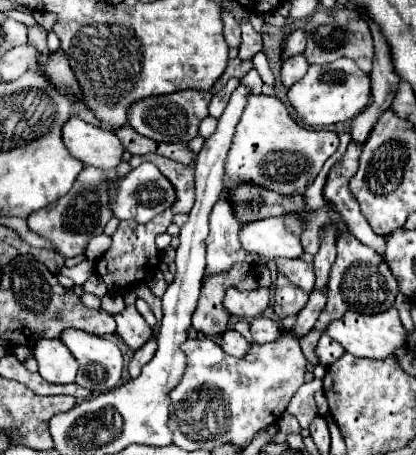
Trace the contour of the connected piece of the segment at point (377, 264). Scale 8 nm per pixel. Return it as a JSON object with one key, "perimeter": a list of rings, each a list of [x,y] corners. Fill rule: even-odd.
{"perimeter":[[[342,232],[338,236],[336,246],[338,246],[338,256],[330,270],[328,304],[320,314],[318,324],[312,330],[312,336],[322,334],[322,330],[328,326],[328,322],[340,318],[346,310],[354,310],[354,312],[362,312],[362,314],[384,312],[394,304],[394,298],[398,294],[398,284],[380,254],[376,254],[372,248],[368,248],[366,244],[356,240],[350,232]]]}

